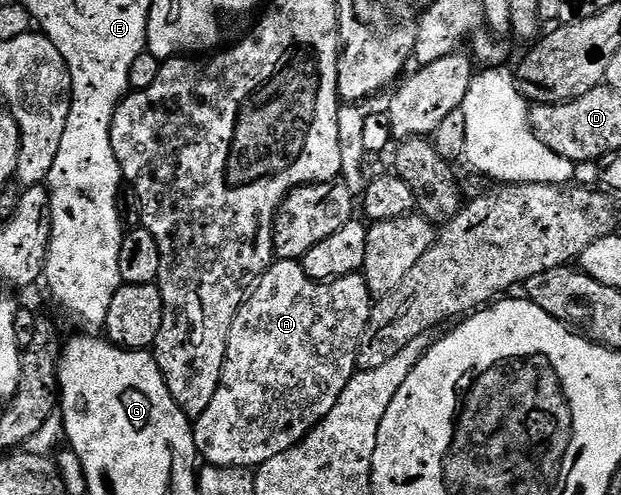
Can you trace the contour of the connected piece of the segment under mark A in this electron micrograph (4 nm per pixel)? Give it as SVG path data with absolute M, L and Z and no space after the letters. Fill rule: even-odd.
M280 259L273 262L272 266L264 272L262 278L257 282L249 293L247 299L236 310L234 321L230 325L230 337L226 341L226 357L224 368L218 389L214 393L214 401L194 420L194 441L196 442L196 454L205 464L214 467L261 467L270 457L278 457L278 453L286 453L290 448L297 447L310 432L322 422L338 405L338 397L342 397L342 389L350 385L350 381L356 376L356 354L360 348L362 333L366 333L366 325L372 316L374 300L368 283L363 274L357 273L347 275L341 279L334 279L327 283L319 283L317 279L306 277L303 266L294 259Z

